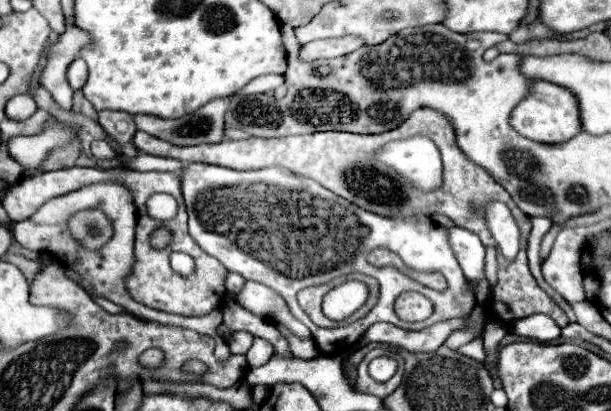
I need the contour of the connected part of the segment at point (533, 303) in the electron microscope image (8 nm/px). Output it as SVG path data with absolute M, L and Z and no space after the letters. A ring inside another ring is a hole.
M509 206L509 210L511 210L511 214L513 214L513 218L515 218L519 230L521 230L521 250L519 250L517 258L515 258L511 264L503 264L503 268L499 268L499 272L497 272L499 280L497 280L497 286L491 288L491 296L493 296L493 300L499 300L501 304L507 306L507 310L509 310L511 316L513 316L513 320L521 320L521 318L527 318L527 316L533 316L533 314L545 314L545 316L549 316L551 320L555 320L557 326L563 328L563 326L569 324L565 312L563 312L553 300L549 300L549 296L537 286L537 282L535 282L535 278L531 276L529 266L527 266L525 244L527 244L527 236L529 236L529 230L531 230L531 222L529 222L527 214L523 214L517 206Z

